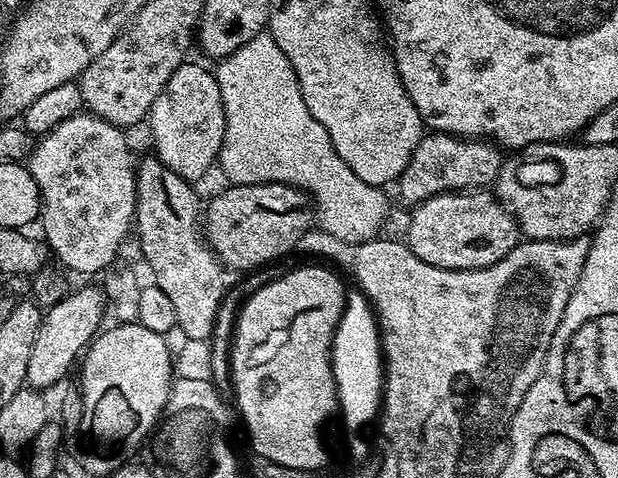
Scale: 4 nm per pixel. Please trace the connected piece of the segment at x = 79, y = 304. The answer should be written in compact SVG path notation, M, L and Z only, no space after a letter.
M99 286L69 290L67 297L58 301L58 305L47 308L41 314L40 328L34 337L34 350L30 352L27 386L43 389L54 385L54 381L69 378L72 362L74 367L101 330L104 311L106 315L106 295Z

